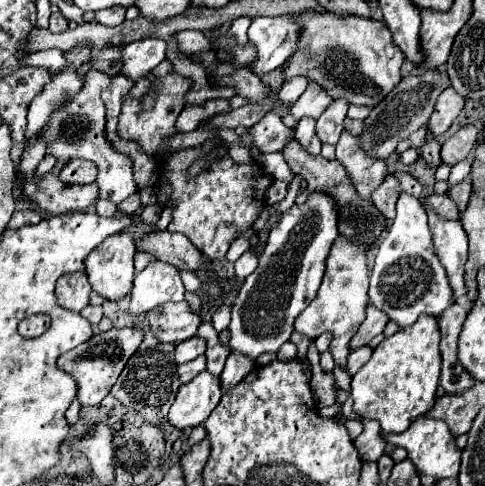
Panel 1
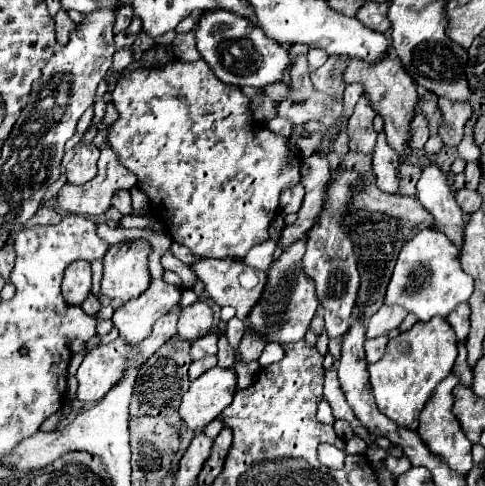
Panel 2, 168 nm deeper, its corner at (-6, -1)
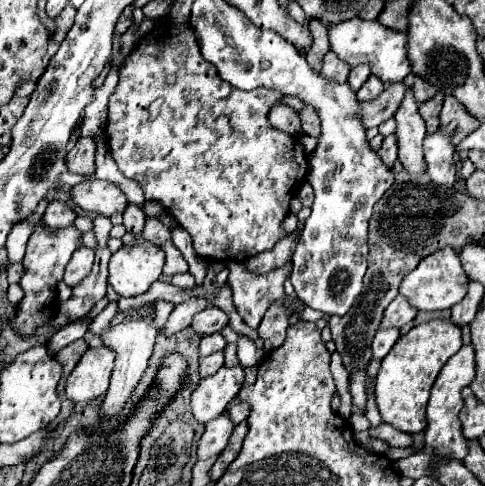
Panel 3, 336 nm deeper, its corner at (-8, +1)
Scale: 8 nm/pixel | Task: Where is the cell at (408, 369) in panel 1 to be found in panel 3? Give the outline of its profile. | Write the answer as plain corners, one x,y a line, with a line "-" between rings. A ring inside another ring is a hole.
444,318
418,324
408,334
400,336
400,340
382,360
380,370
376,374
374,394
376,394
376,404
380,396
378,410
382,420
392,424
396,430
408,434
422,432
426,428
426,404
428,404
430,388
442,366
448,362
448,358
454,356
460,348
462,348
460,328

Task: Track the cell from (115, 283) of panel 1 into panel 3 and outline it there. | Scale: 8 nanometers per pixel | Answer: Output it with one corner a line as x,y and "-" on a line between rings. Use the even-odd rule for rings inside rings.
136,238
134,244
122,246
110,258
108,284
120,296
144,294
152,282
162,274
164,252
156,244
144,238

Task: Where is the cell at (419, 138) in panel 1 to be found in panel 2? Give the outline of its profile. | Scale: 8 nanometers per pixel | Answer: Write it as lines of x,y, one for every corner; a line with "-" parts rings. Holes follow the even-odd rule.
418,112
412,120
412,148
414,150
422,150
426,140
430,138
430,130
428,130
428,120
422,112

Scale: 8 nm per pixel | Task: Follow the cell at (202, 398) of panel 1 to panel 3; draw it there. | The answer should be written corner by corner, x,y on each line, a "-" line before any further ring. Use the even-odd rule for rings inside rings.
222,366
216,374
198,382
190,396
190,408
198,422
206,424
220,416
244,384
242,366

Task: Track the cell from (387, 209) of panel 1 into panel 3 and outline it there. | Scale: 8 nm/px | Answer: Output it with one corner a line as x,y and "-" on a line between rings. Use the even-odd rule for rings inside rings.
392,134
392,136
386,136
384,142
382,142
382,146
376,150
376,154
380,156
380,160
382,160
384,164
388,164
388,168
392,168
394,160
396,160
396,156
398,156
396,136
394,136
394,134

